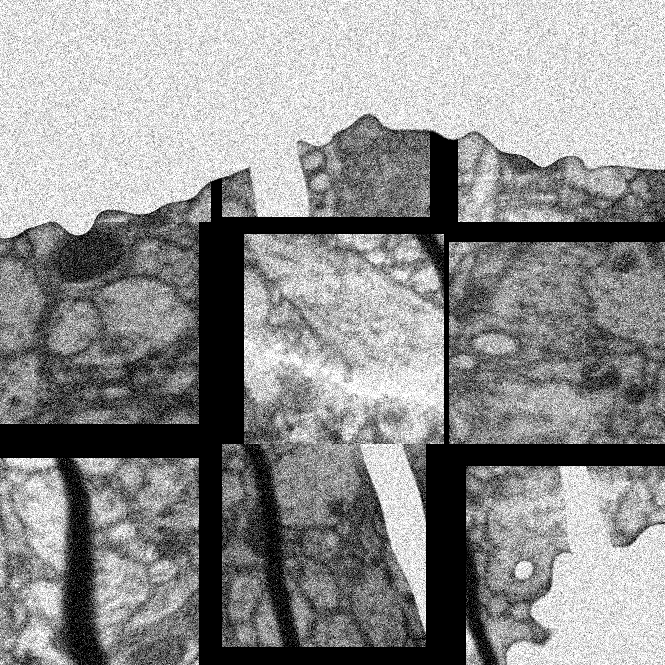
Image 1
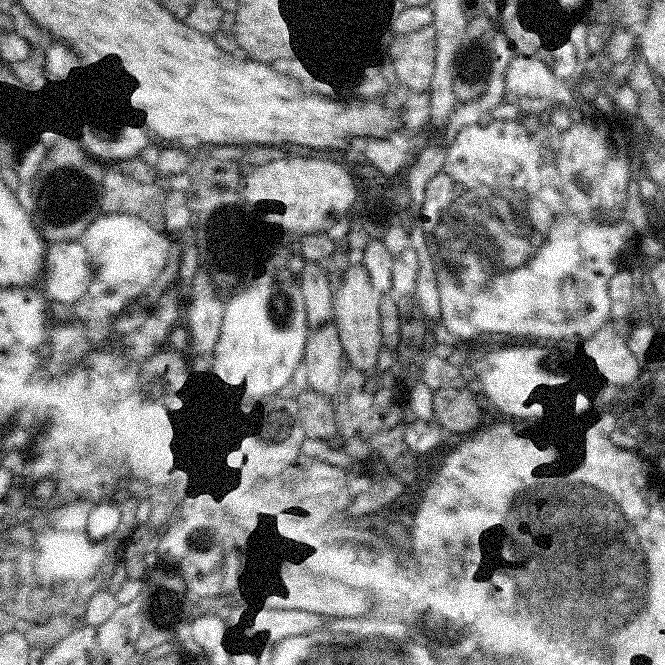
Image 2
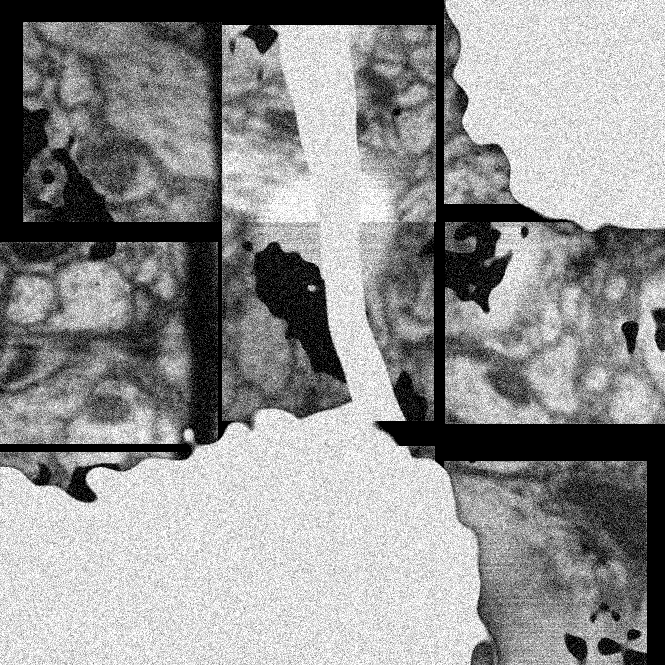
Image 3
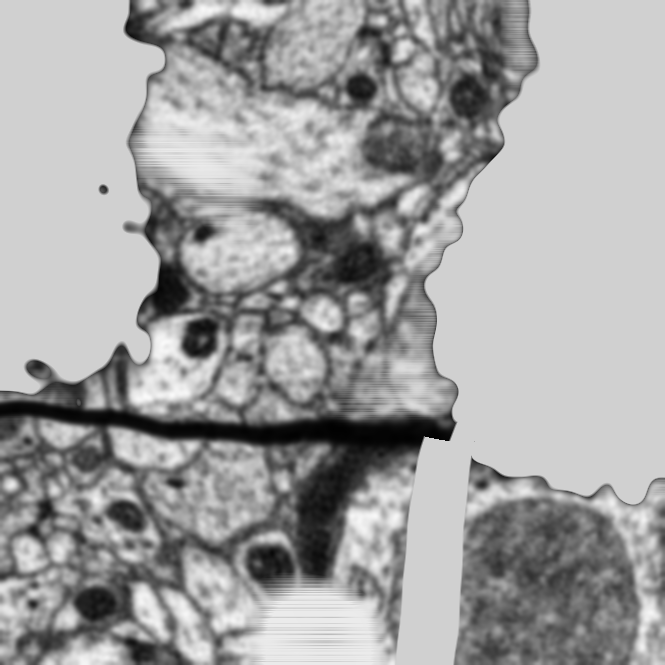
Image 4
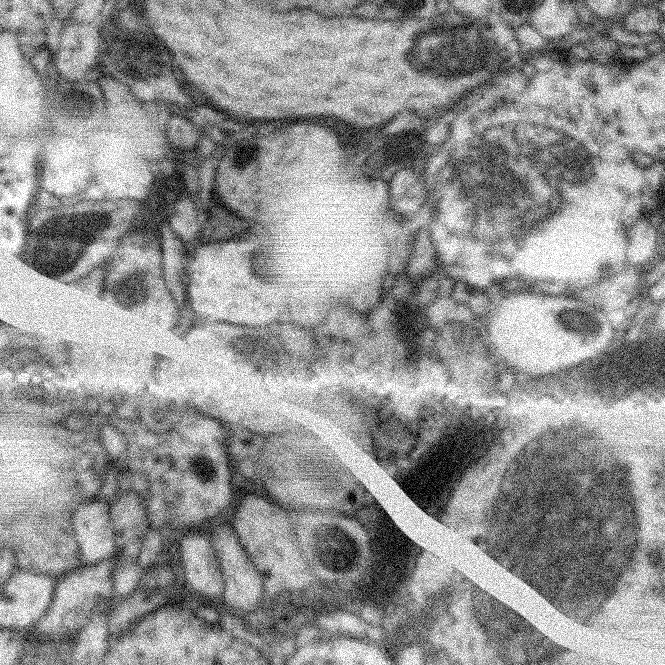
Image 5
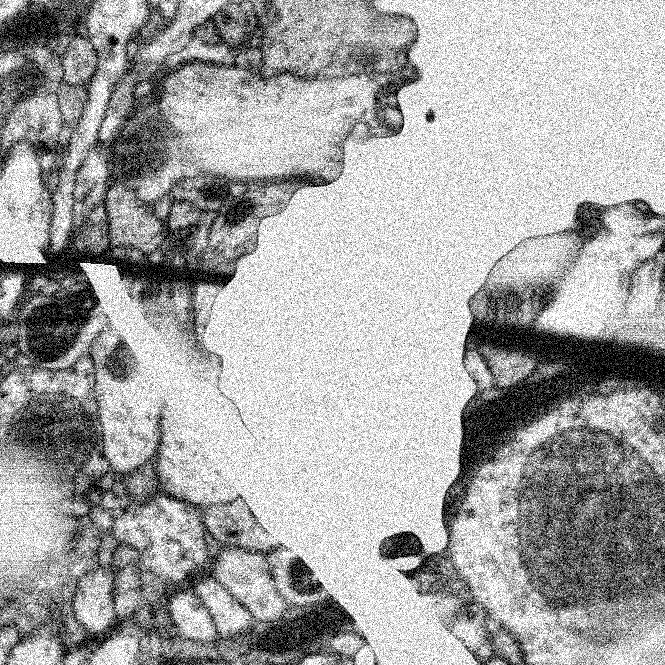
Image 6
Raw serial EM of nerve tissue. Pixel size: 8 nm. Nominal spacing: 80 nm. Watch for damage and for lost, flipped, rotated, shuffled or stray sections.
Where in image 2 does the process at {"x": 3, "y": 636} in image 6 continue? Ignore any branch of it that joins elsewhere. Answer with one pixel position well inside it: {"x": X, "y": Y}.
{"x": 9, "y": 657}

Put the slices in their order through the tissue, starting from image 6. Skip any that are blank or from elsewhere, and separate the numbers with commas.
6, 5, 4, 3, 2, 1

